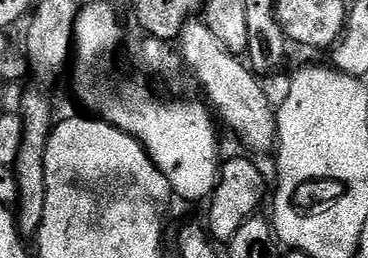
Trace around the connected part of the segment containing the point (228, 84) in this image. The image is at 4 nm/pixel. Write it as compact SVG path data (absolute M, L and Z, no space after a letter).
M195 17L184 25L181 43L183 64L194 70L203 93L207 95L205 98L209 106L217 112L220 119L222 114L223 121L238 134L239 141L248 150L273 152L278 142L278 116L275 104L270 104L270 99L258 80L261 78L239 56L233 55L201 18Z

